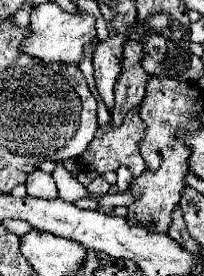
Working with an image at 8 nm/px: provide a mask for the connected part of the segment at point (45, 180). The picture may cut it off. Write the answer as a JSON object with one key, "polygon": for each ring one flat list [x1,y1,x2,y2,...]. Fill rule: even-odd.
{"polygon":[[35,170,33,174,29,174,25,186,27,186,27,194,33,198,57,198,53,176,43,170]]}

